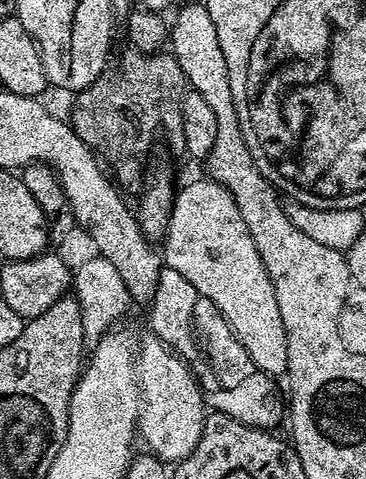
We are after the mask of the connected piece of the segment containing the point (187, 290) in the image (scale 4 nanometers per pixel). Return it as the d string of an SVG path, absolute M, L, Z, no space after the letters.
M161 267L159 282L148 308L151 324L149 327L153 335L159 337L168 348L189 365L196 379L202 383L204 390L212 393L220 387L220 382L217 381L220 376L213 361L208 356L206 358L196 344L194 316L198 302L200 302L199 292L189 277L178 273L173 268Z

